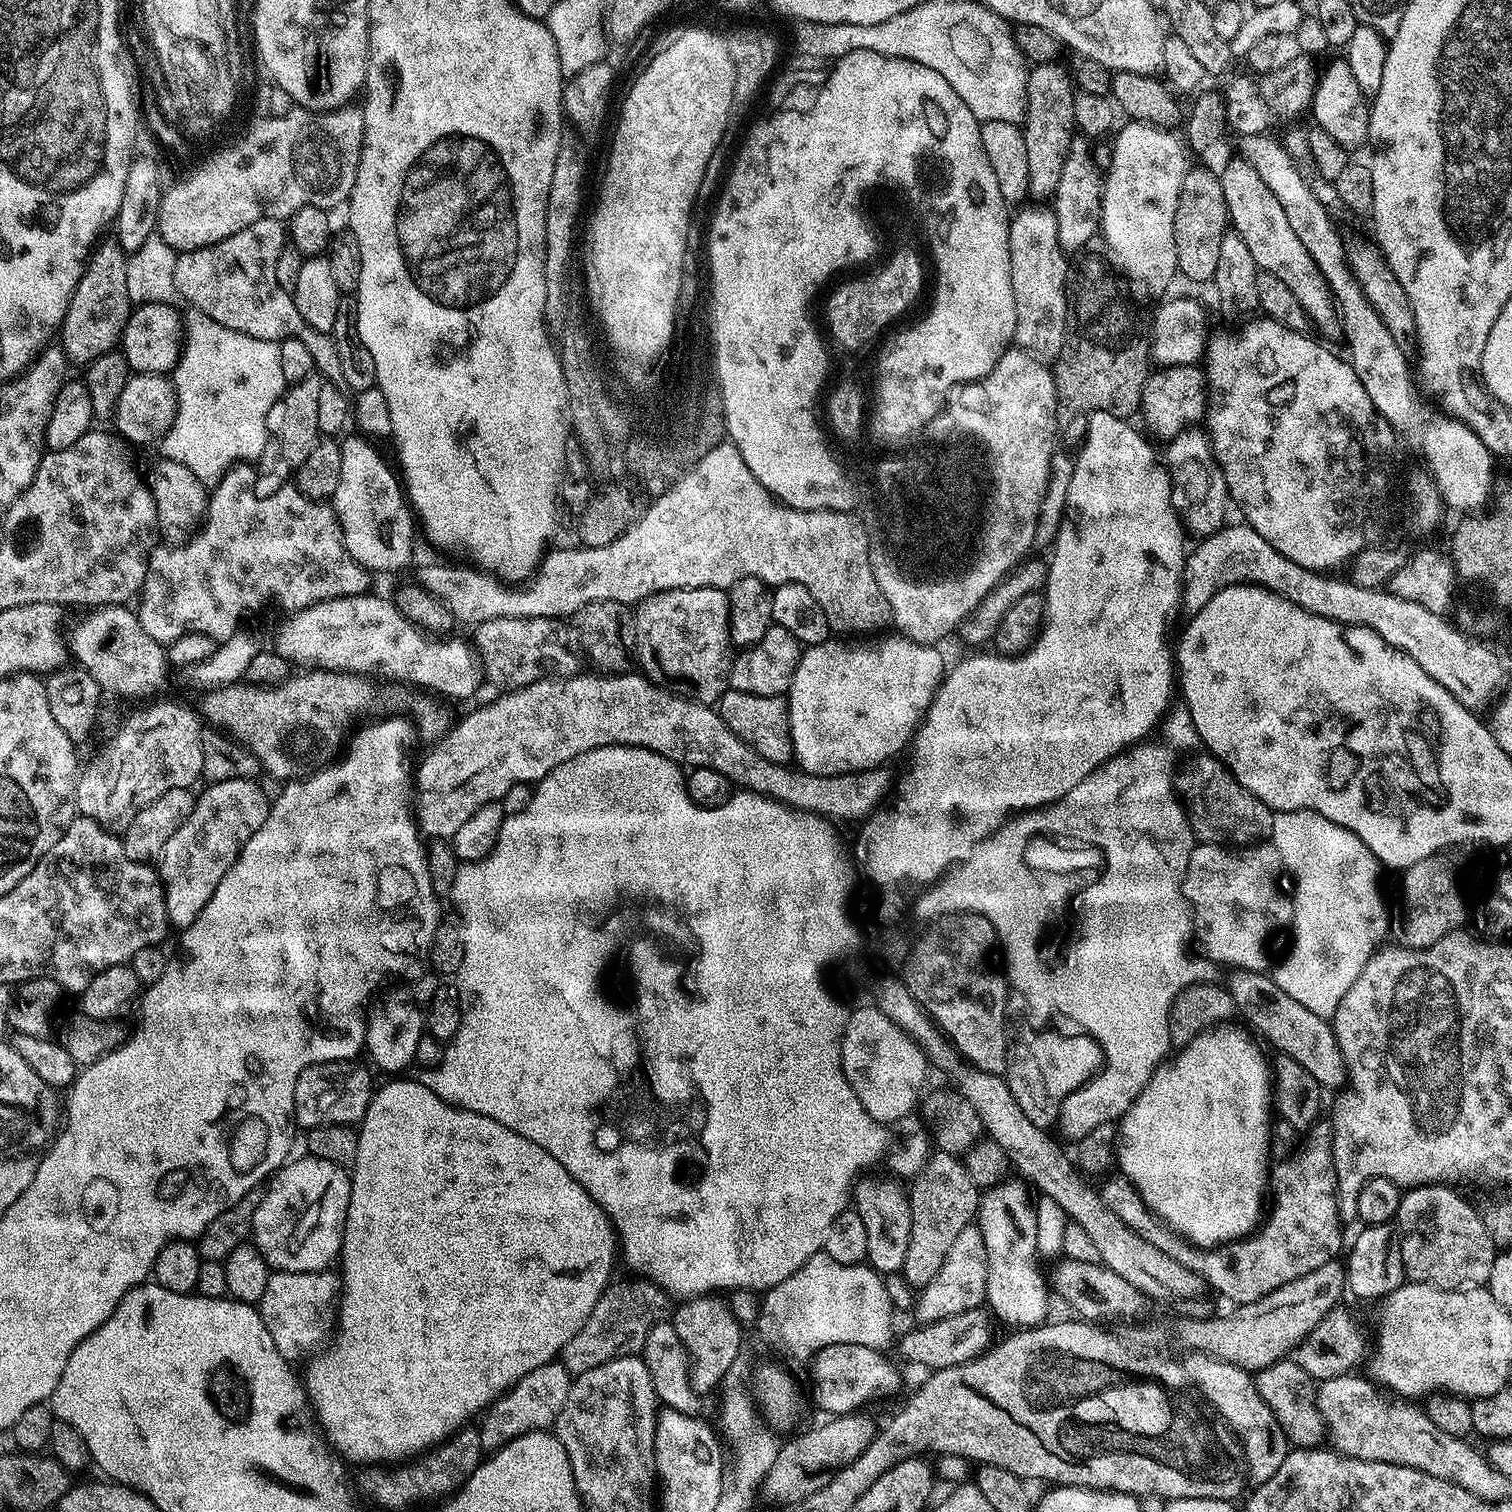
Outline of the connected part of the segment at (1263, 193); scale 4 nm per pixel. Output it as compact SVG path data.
M1236 158L1225 166L1224 172L1219 173L1222 182L1222 194L1226 194L1228 218L1234 232L1254 256L1254 262L1259 271L1274 274L1284 285L1294 293L1294 298L1302 302L1309 319L1318 327L1324 328L1328 323L1337 319L1336 306L1328 284L1322 278L1314 258L1306 254L1306 246L1298 242L1286 213L1282 210L1282 202L1274 198L1270 186L1262 182L1258 170L1250 166L1242 158Z

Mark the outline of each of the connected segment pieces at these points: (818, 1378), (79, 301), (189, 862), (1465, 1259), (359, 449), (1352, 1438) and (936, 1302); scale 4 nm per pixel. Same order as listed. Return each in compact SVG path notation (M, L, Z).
M826 1345L810 1360L812 1365L812 1400L829 1417L863 1409L867 1400L886 1396L900 1384L900 1376L884 1358L883 1351L858 1345Z
M114 238L101 239L88 253L84 272L80 275L78 286L72 292L70 306L64 315L64 322L58 329L58 340L73 365L87 366L94 358L113 351L121 343L124 326L128 315L134 307L132 300L126 294L126 254L120 249L120 243Z
M256 780L209 783L207 787L204 793L201 791L197 795L196 805L190 818L186 818L186 822L182 822L182 826L178 826L178 831L171 836L170 842L166 842L166 850L158 861L160 881L164 883L166 894L168 919L171 927L176 930L189 928L198 918L198 914L202 914L206 902L214 898L214 890L218 890L218 882L226 878L230 866L234 866L246 842L250 842L254 834L258 834L262 822L266 822L268 817L270 800L259 788Z
M1440 1182L1412 1186L1400 1197L1400 1205L1394 1220L1398 1225L1404 1275L1411 1283L1432 1284L1435 1288L1459 1290L1465 1286L1487 1285L1490 1270L1494 1270L1494 1258L1498 1255L1498 1249L1486 1230L1483 1215L1477 1209L1475 1212L1452 1188L1455 1187L1445 1186Z
M345 435L340 440L342 475L338 477L338 490L334 490L330 503L340 523L346 550L350 558L354 558L354 562L358 562L372 574L400 572L412 560L412 543L416 540L416 526L412 522L414 512L401 481L396 481L391 466L380 457L379 450L372 445L375 443L363 435L355 435Z
M1349 1374L1321 1380L1316 1392L1316 1401L1320 1406L1320 1413L1324 1415L1324 1423L1327 1429L1336 1435L1335 1451L1351 1456L1354 1460L1369 1460L1370 1462L1386 1462L1394 1466L1406 1466L1414 1470L1422 1470L1434 1478L1442 1478L1462 1486L1462 1490L1470 1490L1483 1500L1498 1501L1509 1495L1510 1482L1504 1475L1494 1470L1483 1455L1476 1456L1474 1449L1468 1445L1467 1439L1451 1436L1438 1430L1434 1422L1424 1413L1419 1403L1413 1402L1407 1396L1397 1396L1391 1390L1382 1390L1379 1383L1367 1380L1361 1374Z
M969 1226L962 1230L962 1234L958 1234L958 1238L954 1238L938 1274L934 1274L934 1278L926 1287L919 1289L914 1307L917 1321L920 1324L933 1324L942 1318L969 1312L971 1308L980 1308L986 1300L987 1277L986 1242L982 1242L979 1227Z

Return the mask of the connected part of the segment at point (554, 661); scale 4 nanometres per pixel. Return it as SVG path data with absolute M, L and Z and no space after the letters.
M490 618L490 622L475 625L476 640L474 646L478 651L482 663L482 672L492 684L497 684L500 690L525 688L539 680L549 678L563 678L565 676L581 675L580 660L582 652L573 629L568 628L560 618Z

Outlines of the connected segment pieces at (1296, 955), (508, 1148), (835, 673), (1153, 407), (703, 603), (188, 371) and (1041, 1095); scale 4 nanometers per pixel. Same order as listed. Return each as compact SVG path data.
M1305 808L1294 810L1293 812L1275 813L1274 830L1270 837L1270 843L1278 850L1281 865L1286 869L1287 875L1289 872L1296 879L1296 896L1294 892L1294 907L1292 910L1292 923L1290 925L1292 949L1289 950L1288 957L1276 969L1274 969L1275 967L1271 969L1270 975L1278 986L1278 990L1283 990L1286 994L1290 994L1290 998L1294 998L1294 1002L1300 1003L1301 1006L1306 1006L1306 1010L1312 1011L1313 1014L1331 1018L1338 1010L1342 998L1346 998L1346 990L1350 990L1350 986L1354 986L1358 974L1362 974L1366 962L1385 943L1384 935L1388 932L1388 908L1384 905L1383 894L1380 893L1380 872L1382 873L1382 865L1376 859L1375 854L1364 845L1362 838L1358 838L1350 830L1346 830L1326 818L1322 818L1322 814L1311 812Z
M404 1078L389 1079L392 1080L389 1084L381 1088L379 1085L373 1091L372 1101L358 1125L358 1158L350 1169L350 1206L338 1257L342 1273L342 1299L338 1304L340 1333L336 1345L309 1366L308 1377L305 1375L302 1380L311 1407L312 1404L316 1407L323 1435L338 1452L360 1464L400 1462L415 1457L465 1427L471 1416L479 1417L501 1394L526 1378L530 1370L553 1363L563 1353L566 1342L590 1318L598 1298L613 1279L612 1263L618 1260L618 1237L608 1215L554 1154L546 1154L542 1146L530 1142L530 1138L522 1138L510 1126L486 1118L486 1114L474 1114L447 1104L419 1079L400 1079Z
M899 634L888 635L867 639L868 642L829 638L801 651L786 693L792 755L795 763L800 763L799 771L819 776L870 772L887 765L891 756L911 743L943 680L946 663L939 647L919 644Z
M1196 364L1157 367L1149 371L1142 386L1139 415L1144 416L1143 427L1156 436L1171 438L1183 428L1199 425L1205 419L1209 395L1210 388L1206 383L1206 372L1203 367Z
M671 588L647 596L634 608L634 656L638 668L658 685L689 700L715 705L723 692L729 691L729 672L734 659L734 648L728 631L728 593L722 588Z
M195 310L184 312L180 360L170 373L172 389L176 392L176 417L168 432L158 441L159 455L186 466L186 470L190 470L190 474L205 486L215 486L234 464L259 461L268 441L266 418L270 406L278 402L286 387L279 349L277 341L238 334L238 330L230 330Z
M1013 991L1006 1002L1005 1017L1016 1027L1016 1033L1011 1033L1008 1041L1008 1053L1006 1054L1006 1066L1003 1070L1003 1078L1010 1086L1010 1094L1014 1094L1014 1102L1022 1106L1022 1114L1034 1122L1034 1126L1045 1130L1051 1129L1060 1119L1060 1107L1064 1101L1061 1097L1052 1096L1048 1092L1047 1081L1044 1080L1043 1068L1040 1061L1036 1059L1035 1043L1042 1039L1042 1031L1032 1029L1030 1025L1024 1024L1024 1016L1028 1012L1028 1003L1022 993Z

